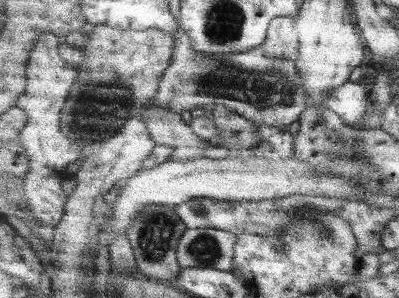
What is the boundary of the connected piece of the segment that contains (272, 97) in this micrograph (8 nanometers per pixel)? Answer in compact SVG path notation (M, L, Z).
M179 22L179 33L174 38L173 60L171 60L169 68L166 69L157 95L159 105L166 110L182 114L184 110L191 112L199 106L204 106L204 104L224 105L256 125L287 128L289 124L294 124L296 120L299 120L301 114L308 109L308 95L304 91L304 80L300 76L295 60L272 58L265 54L263 44L246 52L233 52L232 54L223 54L223 56L203 54L203 52L194 50L192 41L189 35L185 33L181 22Z

